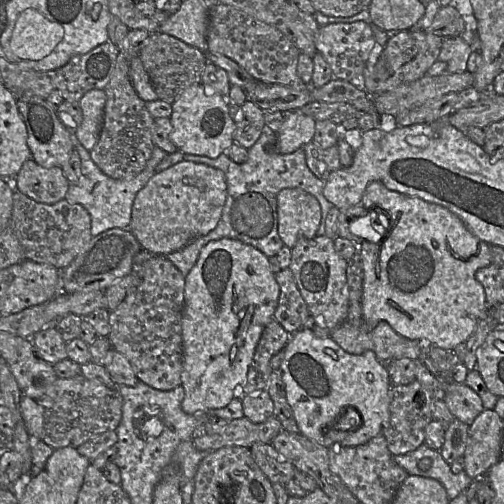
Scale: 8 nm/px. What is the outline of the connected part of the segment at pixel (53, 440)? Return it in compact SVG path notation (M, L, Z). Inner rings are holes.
M79 374L57 378L41 397L34 399L43 408L41 440L53 449L81 445L96 434L113 431L122 416L122 397L118 390L108 388Z

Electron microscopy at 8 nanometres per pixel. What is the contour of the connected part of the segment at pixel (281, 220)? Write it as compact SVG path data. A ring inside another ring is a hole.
M287 188L277 197L278 234L284 245L294 248L301 240L317 236L322 212L318 200L300 188Z

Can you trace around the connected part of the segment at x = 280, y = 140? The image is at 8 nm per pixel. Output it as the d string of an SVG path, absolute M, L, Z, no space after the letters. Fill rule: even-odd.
M296 110L282 113L284 121L277 132L274 149L280 154L289 154L313 140L316 120Z

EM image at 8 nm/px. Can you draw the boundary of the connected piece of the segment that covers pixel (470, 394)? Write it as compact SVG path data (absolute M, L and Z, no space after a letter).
M449 382L441 398L453 416L469 426L484 410L480 396L465 383Z

